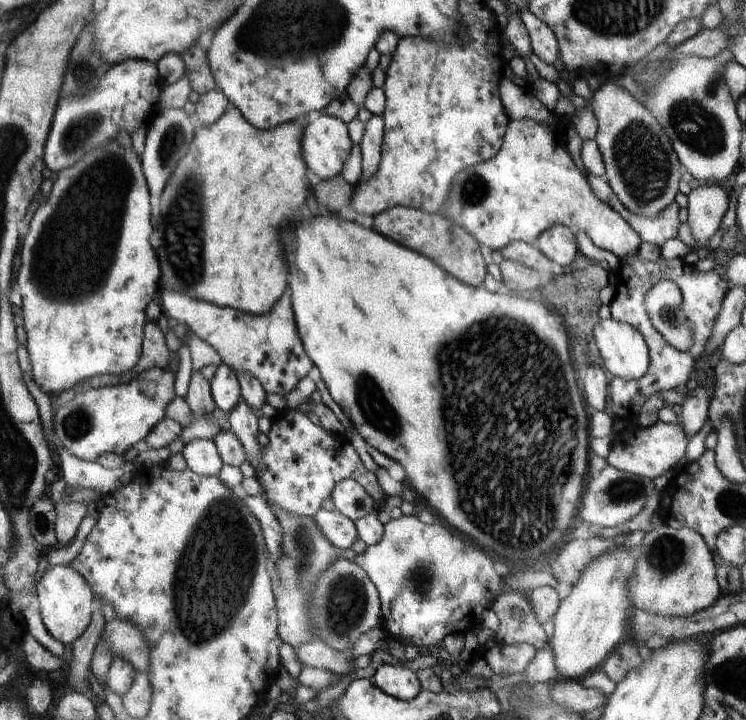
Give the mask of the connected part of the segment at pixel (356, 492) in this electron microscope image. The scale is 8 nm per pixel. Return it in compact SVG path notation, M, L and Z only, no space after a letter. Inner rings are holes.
M341 480L332 491L332 502L336 510L350 520L356 520L372 513L378 513L378 507L366 489L355 480Z

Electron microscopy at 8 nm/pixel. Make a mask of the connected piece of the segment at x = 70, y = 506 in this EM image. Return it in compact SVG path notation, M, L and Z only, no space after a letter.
M73 501L55 504L55 536L57 542L69 546L74 539L80 522L87 514L87 504Z

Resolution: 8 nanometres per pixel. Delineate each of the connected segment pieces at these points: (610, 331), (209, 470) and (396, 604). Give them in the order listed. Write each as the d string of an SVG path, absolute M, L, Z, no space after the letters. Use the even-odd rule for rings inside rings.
M601 319L591 328L600 356L612 377L639 379L650 364L649 348L641 332L614 319Z
M192 439L185 444L183 455L187 468L204 476L219 476L224 462L213 439Z
M414 514L411 516L402 515L397 519L390 519L388 523L384 525L384 532L380 541L376 544L367 546L364 552L356 555L354 563L356 563L362 570L366 571L366 574L370 577L370 580L375 584L377 591L379 592L379 599L381 602L381 620L386 631L386 635L390 635L399 641L405 642L405 644L417 645L419 648L426 649L428 646L437 645L440 643L442 646L443 638L448 634L465 634L468 631L477 632L482 627L482 612L488 610L493 605L493 600L498 597L502 591L502 578L498 570L494 570L494 564L492 560L488 558L488 554L480 548L476 548L472 542L468 542L466 538L462 538L460 534L456 534L452 528L437 521L434 525L427 525L422 523L418 517Z

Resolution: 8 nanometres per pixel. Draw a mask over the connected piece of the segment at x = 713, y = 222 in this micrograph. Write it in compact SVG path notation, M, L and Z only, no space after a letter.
M716 182L698 186L688 197L688 220L692 236L696 242L710 240L720 228L720 222L728 210L727 190Z

